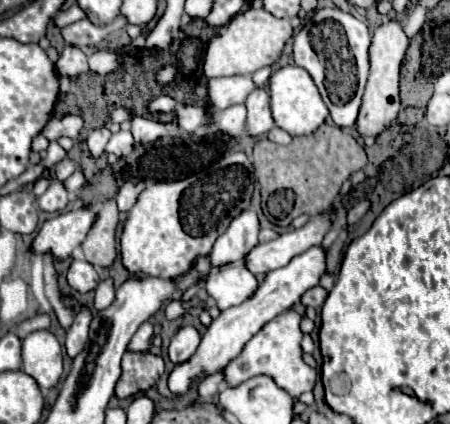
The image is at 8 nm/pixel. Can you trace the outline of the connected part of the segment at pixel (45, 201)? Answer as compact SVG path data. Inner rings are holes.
M52 181L52 185L46 189L42 197L38 197L38 205L42 211L62 211L68 203L68 191L62 181Z

